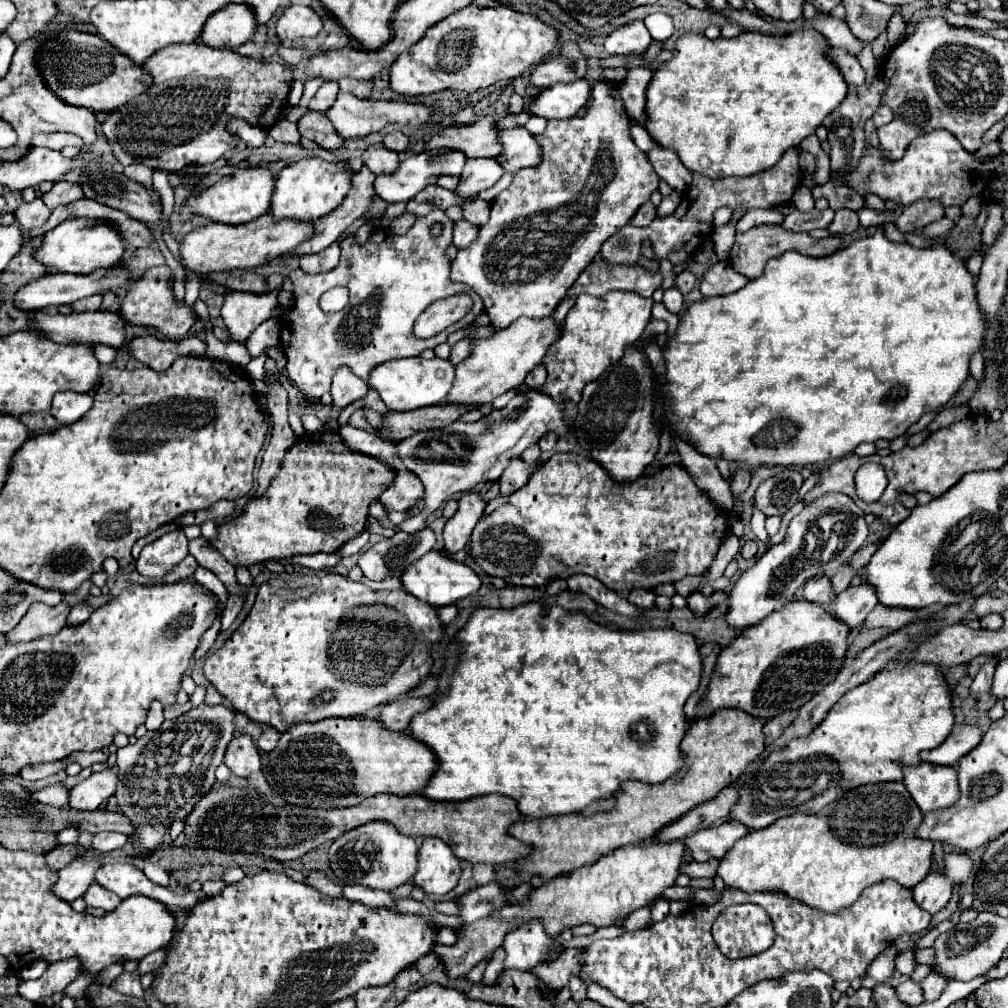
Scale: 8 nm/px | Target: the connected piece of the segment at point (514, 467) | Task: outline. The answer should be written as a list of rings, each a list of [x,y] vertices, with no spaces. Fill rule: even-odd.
[[[520,458],[512,459],[499,479],[500,494],[508,496],[528,482],[531,473]]]

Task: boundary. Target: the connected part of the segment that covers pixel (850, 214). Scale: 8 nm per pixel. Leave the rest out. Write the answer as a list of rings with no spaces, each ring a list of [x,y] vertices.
[[[838,209],[832,225],[828,227],[830,233],[852,233],[858,227],[858,213],[852,209]]]

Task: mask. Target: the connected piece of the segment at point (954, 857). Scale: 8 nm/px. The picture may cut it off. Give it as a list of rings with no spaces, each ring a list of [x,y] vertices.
[[[946,853],[944,855],[944,869],[938,871],[936,867],[912,889],[914,899],[922,905],[928,913],[938,913],[952,897],[956,885],[964,885],[972,875],[972,859],[968,853]]]

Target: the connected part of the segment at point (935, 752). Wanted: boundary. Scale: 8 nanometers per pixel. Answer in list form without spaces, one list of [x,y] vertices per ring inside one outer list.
[[[958,723],[954,725],[950,737],[942,743],[942,747],[932,749],[932,751],[922,751],[920,757],[922,761],[936,763],[936,765],[956,765],[962,755],[966,755],[980,743],[980,739],[982,739],[980,729]]]

